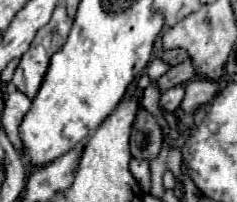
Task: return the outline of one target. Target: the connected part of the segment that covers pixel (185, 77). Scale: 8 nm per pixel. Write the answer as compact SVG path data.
M185 60L183 64L171 68L165 76L161 76L157 80L157 86L159 86L159 92L167 92L169 88L179 86L183 82L189 82L191 78L195 78L195 72L193 72L193 66L191 66L191 60Z

